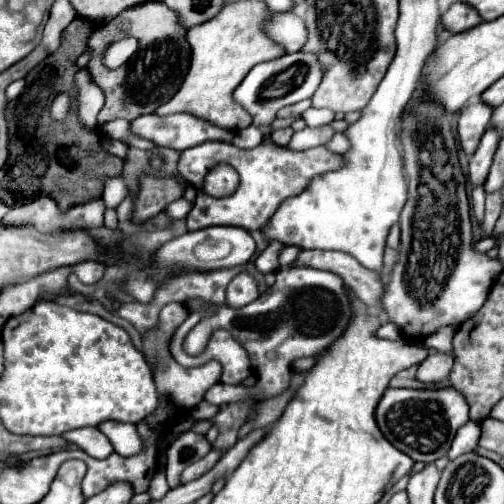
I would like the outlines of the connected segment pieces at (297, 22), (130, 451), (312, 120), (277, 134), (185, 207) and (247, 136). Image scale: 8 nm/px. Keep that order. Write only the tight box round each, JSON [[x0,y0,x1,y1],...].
[[264,12,306,52],[98,420,142,456],[302,108,336,128],[270,128,294,146],[164,198,192,219],[234,126,262,148]]

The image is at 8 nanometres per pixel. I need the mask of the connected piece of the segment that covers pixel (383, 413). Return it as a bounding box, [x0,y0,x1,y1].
[376,386,468,462]

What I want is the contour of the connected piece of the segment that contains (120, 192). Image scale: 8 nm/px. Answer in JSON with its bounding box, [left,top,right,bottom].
[102,174,128,208]

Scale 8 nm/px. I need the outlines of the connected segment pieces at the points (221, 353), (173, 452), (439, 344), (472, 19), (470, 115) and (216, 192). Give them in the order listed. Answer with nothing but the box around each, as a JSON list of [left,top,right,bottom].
[[208,330,252,386],[166,432,210,488],[424,326,456,354],[442,2,482,34],[458,102,494,154],[204,164,238,198]]

